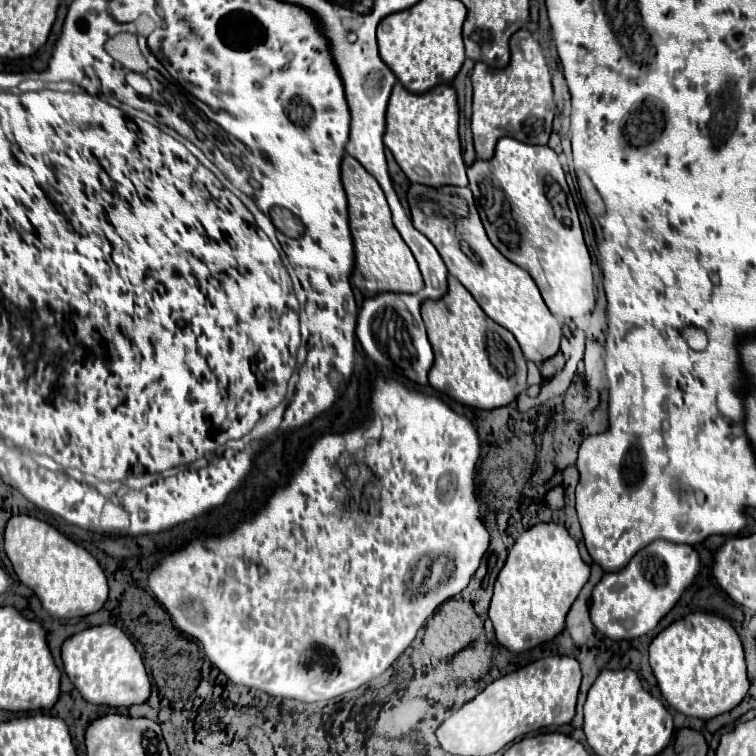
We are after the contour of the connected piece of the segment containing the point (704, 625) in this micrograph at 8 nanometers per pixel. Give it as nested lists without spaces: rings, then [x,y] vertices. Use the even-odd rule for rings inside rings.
[[[689,613],[663,629],[649,645],[649,665],[663,699],[685,717],[709,721],[737,707],[749,691],[741,639],[727,619],[713,613]]]

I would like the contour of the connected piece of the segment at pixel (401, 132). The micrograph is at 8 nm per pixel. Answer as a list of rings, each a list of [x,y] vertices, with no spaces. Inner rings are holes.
[[[395,83],[387,105],[387,127],[383,143],[391,149],[395,161],[409,181],[443,187],[467,185],[465,163],[459,141],[459,107],[457,95],[451,85],[437,85],[427,93],[409,93],[401,83]]]

